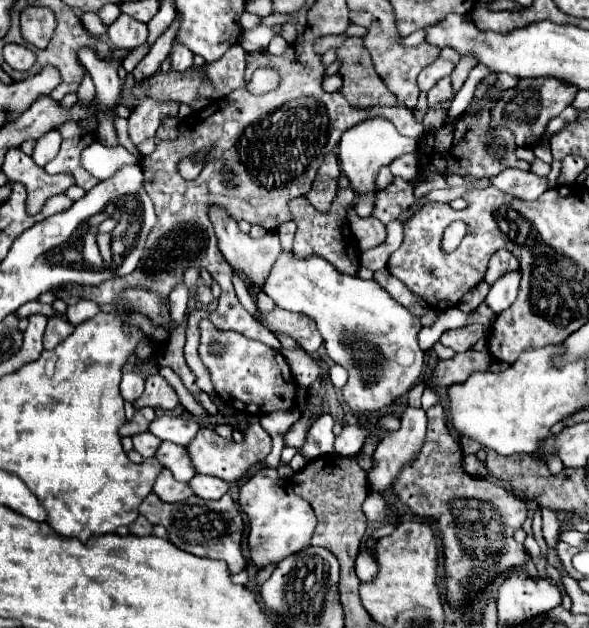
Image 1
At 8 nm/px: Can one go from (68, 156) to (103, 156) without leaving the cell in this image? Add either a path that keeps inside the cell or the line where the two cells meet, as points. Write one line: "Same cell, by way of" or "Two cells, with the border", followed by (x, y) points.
Two cells, with the border (95, 141), (82, 150), (80, 162), (93, 177), (100, 180)

